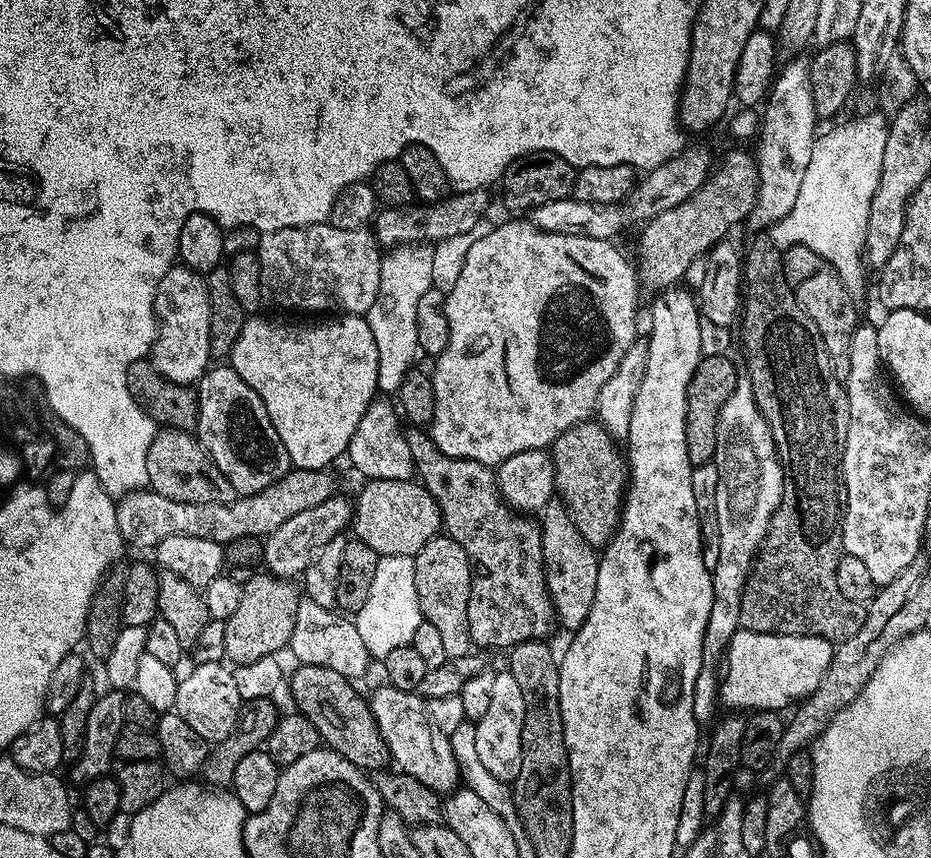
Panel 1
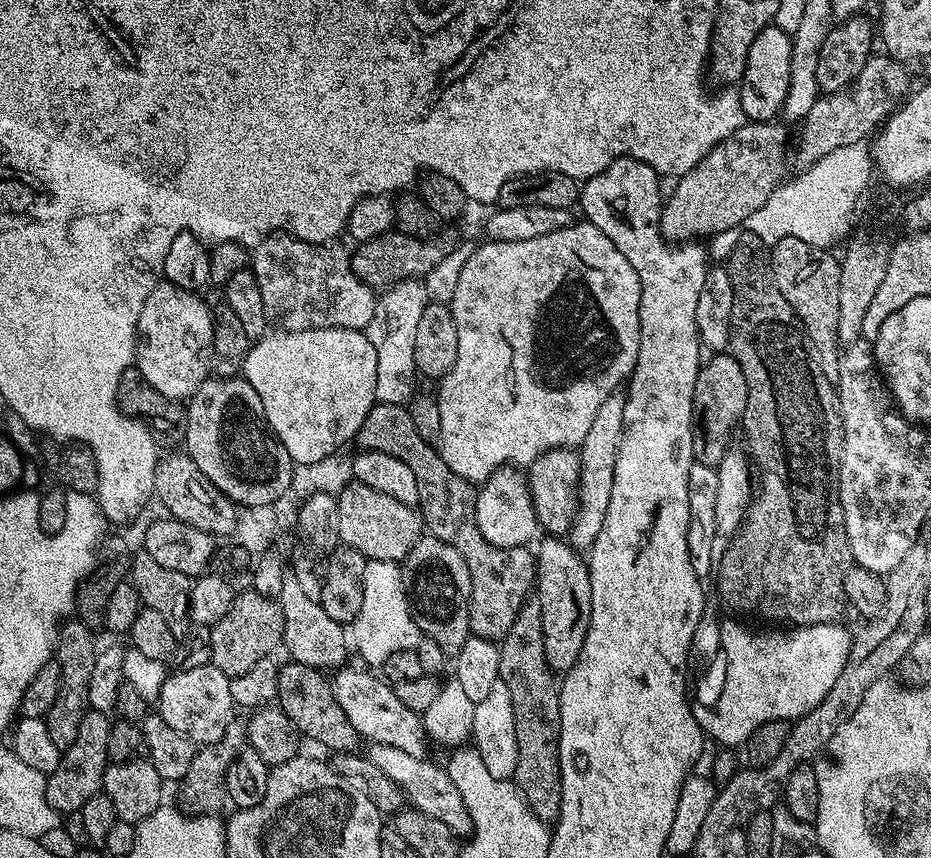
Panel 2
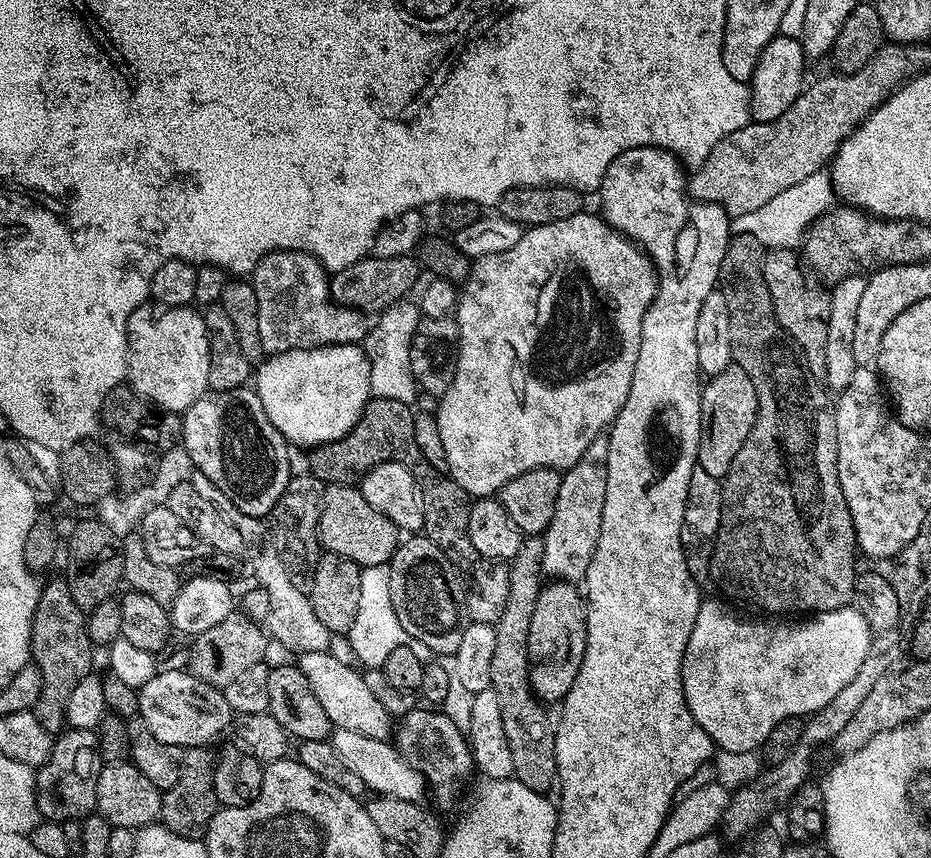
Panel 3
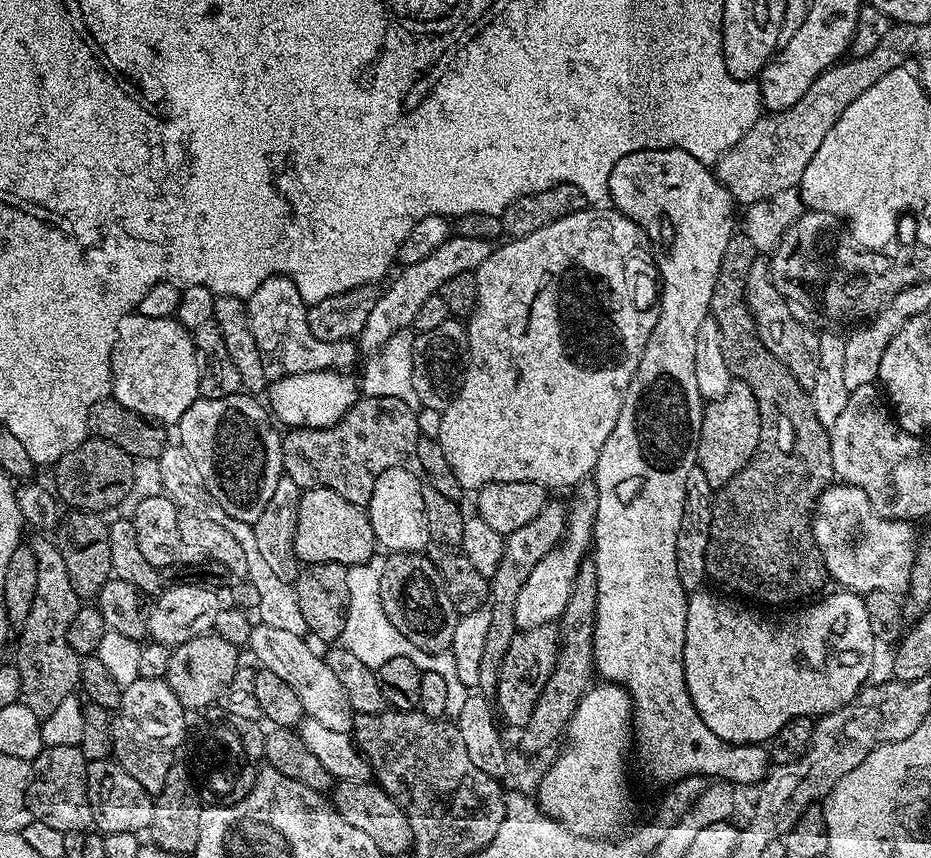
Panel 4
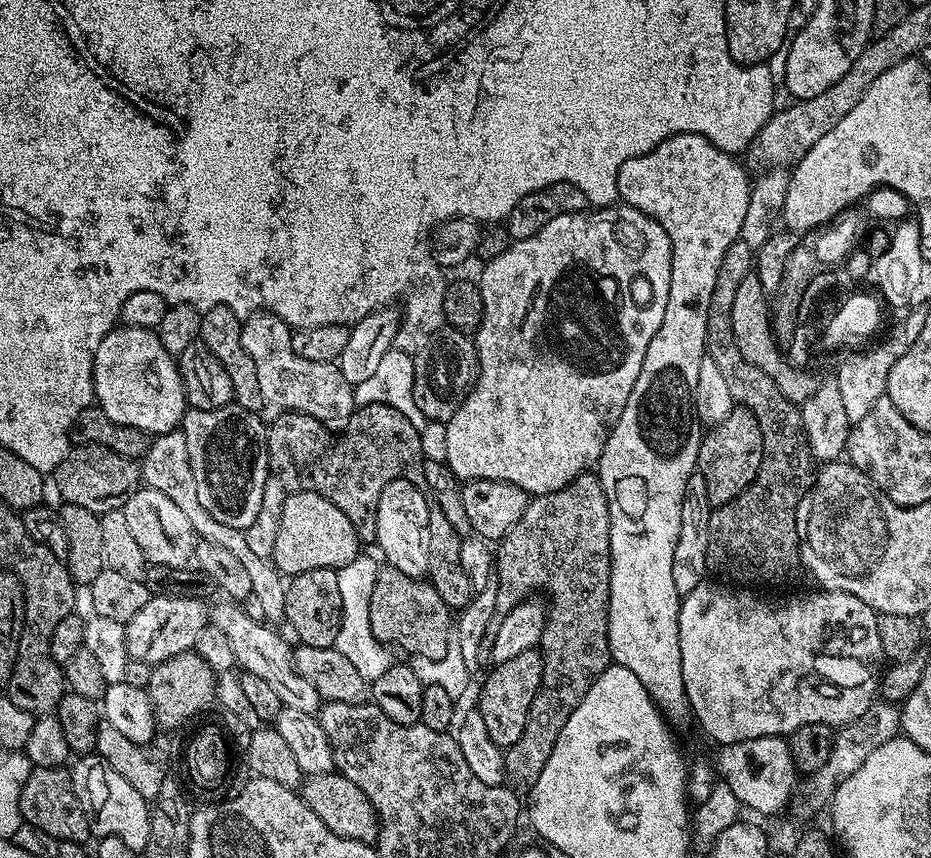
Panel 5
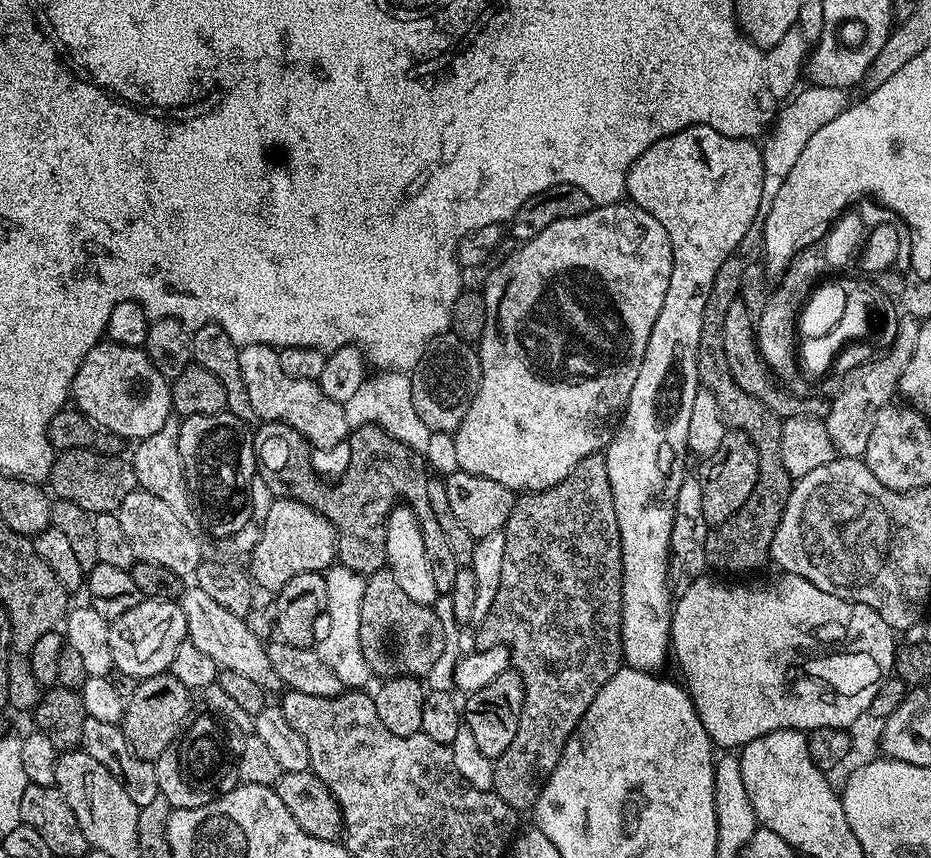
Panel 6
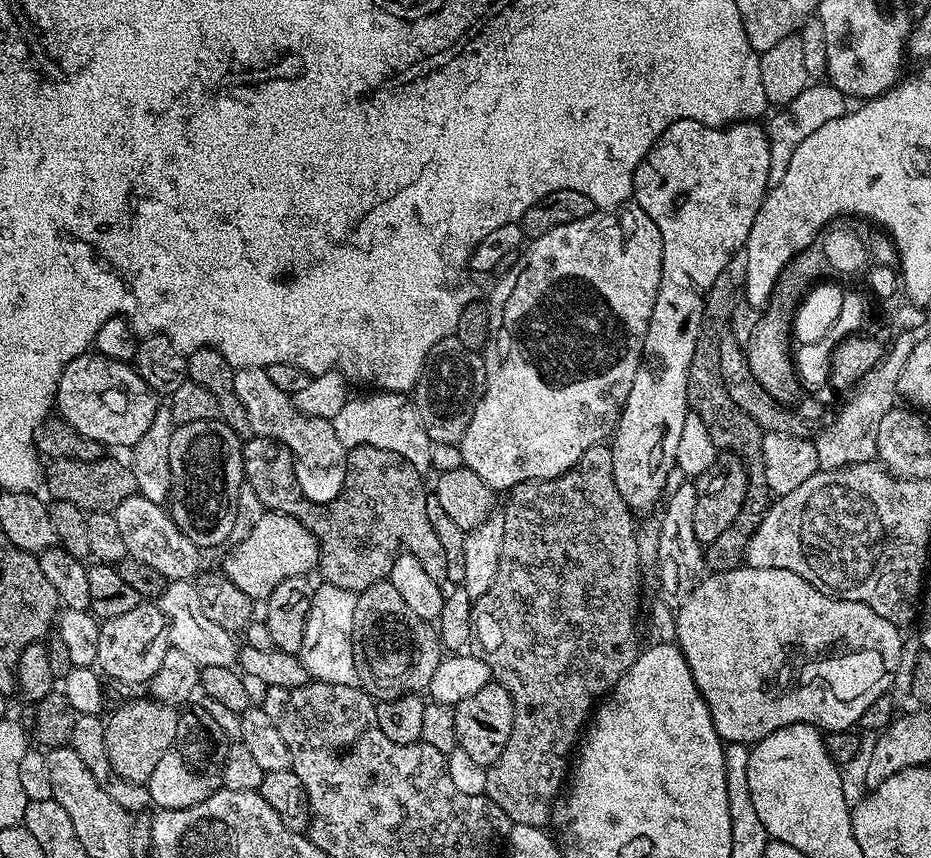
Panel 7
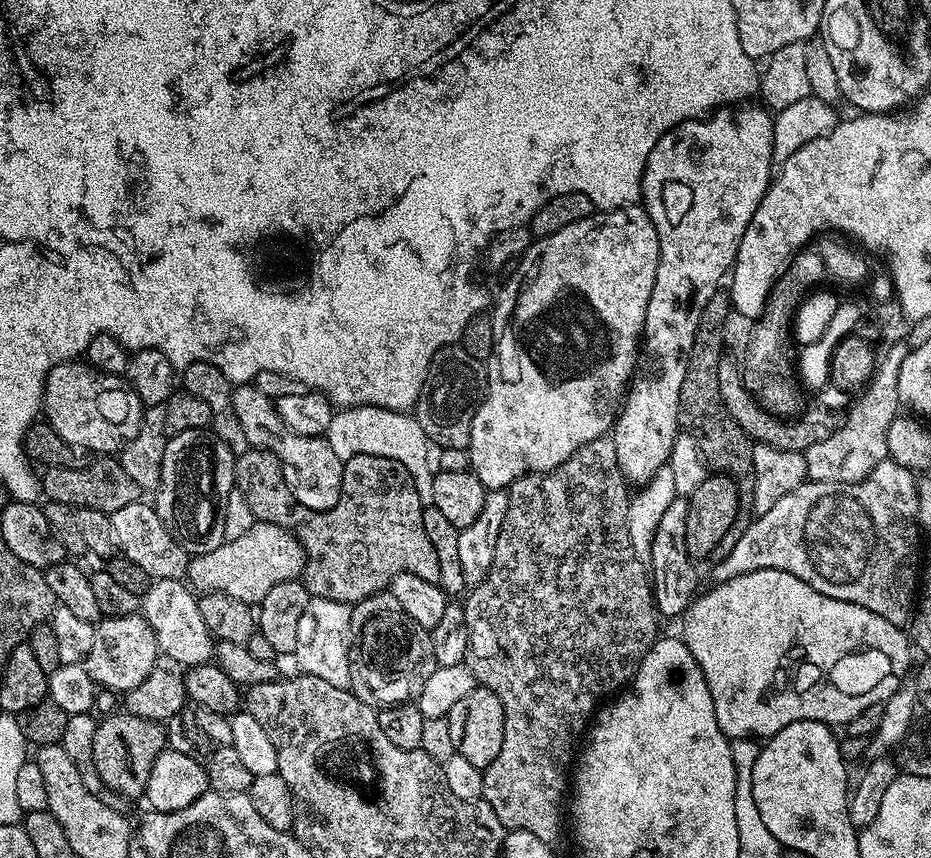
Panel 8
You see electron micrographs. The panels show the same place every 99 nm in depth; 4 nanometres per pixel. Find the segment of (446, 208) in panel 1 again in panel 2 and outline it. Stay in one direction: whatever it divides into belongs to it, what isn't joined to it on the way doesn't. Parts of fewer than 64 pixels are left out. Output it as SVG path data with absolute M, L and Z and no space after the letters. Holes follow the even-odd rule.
M403 230L385 232L378 238L361 241L351 253L351 266L360 280L374 290L392 287L402 280L422 278L450 254L458 240L452 236L414 237Z

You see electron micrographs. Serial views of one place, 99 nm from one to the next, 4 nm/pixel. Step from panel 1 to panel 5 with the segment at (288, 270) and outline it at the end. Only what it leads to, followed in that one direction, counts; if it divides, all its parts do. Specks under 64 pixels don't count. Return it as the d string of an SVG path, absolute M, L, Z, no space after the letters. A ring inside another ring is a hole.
M263 310L252 313L241 323L242 347L246 354L250 354L250 362L258 370L258 390L262 398L269 404L277 404L277 409L286 412L301 412L315 420L321 420L326 426L343 425L357 409L356 394L353 385L342 378L339 367L335 363L320 363L308 361L294 352L292 345L293 329L282 318L278 318L272 312Z

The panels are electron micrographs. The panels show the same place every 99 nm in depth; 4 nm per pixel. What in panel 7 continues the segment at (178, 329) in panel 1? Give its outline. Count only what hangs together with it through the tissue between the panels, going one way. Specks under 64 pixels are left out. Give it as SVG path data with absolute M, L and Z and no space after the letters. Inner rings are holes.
M89 350L83 356L74 358L74 362L70 362L66 370L62 370L62 378L56 387L55 407L59 415L63 416L66 422L70 422L74 430L78 430L78 434L86 434L86 438L94 438L94 442L105 445L109 449L131 450L140 441L142 434L150 430L156 412L162 407L161 401L156 400L159 400L157 393L153 392L152 387L136 373L131 363L106 358Z

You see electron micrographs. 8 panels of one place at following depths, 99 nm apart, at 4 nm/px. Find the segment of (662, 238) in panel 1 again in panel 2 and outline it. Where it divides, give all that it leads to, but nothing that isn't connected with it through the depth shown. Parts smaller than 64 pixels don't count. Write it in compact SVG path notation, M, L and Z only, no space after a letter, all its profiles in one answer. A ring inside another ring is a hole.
M745 122L737 132L730 134L694 170L675 181L676 189L667 193L660 210L660 233L669 242L696 242L700 236L720 236L731 228L739 229L754 214L754 210L762 210L770 198L770 194L779 188L784 176L784 155L788 152L788 132L780 122Z

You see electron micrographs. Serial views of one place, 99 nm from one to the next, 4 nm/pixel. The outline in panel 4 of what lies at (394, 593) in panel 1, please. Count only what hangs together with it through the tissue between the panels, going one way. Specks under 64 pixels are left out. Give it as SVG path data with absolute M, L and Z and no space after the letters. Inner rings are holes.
M377 554L371 556L366 562L353 564L346 574L346 588L350 590L348 599L348 613L346 614L346 626L342 630L340 640L342 647L350 650L354 658L360 659L363 664L373 670L382 666L382 662L390 662L390 658L410 658L414 666L418 666L421 672L433 672L446 681L446 694L452 692L456 696L456 704L460 704L460 696L468 696L470 689L458 682L458 670L454 667L454 658L450 654L433 654L414 646L402 630L398 630L386 618L386 610L382 610L382 598L380 587L382 586L382 570L385 557Z

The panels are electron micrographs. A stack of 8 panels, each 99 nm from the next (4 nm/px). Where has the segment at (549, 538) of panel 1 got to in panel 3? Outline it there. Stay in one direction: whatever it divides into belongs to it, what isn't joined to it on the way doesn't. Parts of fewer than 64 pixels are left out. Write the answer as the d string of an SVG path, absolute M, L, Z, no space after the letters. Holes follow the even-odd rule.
M552 582L541 587L534 602L528 631L528 681L532 695L545 705L555 705L574 686L588 645L588 609L581 589L572 582Z

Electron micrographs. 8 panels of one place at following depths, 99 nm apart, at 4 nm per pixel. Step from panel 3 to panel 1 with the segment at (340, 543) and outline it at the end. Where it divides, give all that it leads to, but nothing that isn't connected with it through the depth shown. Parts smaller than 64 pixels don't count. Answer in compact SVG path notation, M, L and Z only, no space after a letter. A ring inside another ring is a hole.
M368 480L365 488L354 496L350 525L355 539L366 542L370 550L382 556L411 556L426 546L441 531L440 511L436 500L423 483L411 480Z

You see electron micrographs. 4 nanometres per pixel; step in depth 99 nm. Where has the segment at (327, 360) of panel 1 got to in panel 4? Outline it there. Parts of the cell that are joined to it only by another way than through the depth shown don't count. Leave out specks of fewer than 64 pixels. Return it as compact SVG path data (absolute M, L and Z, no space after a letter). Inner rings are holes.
M340 370L303 372L273 379L267 396L271 415L281 425L288 424L284 426L289 429L334 427L356 404L358 384L355 379L351 380L348 374Z

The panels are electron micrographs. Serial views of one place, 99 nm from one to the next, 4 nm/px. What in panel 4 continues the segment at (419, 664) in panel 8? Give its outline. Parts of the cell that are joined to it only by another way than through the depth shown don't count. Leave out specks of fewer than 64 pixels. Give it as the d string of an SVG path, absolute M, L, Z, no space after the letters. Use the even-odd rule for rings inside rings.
M418 552L391 553L384 561L380 597L386 618L390 618L395 628L402 630L414 646L433 654L444 654L451 649L458 613L454 602L450 602L442 574L427 555Z

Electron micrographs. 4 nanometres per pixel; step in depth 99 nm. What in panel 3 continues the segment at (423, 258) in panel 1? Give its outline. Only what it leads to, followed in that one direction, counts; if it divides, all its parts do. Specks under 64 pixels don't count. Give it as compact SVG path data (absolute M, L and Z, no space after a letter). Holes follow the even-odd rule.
M397 302L379 313L368 329L368 337L363 340L362 347L367 352L370 362L372 396L394 398L394 402L412 406L416 404L418 389L414 374L410 370L410 346L422 317L419 307L415 303L408 303Z

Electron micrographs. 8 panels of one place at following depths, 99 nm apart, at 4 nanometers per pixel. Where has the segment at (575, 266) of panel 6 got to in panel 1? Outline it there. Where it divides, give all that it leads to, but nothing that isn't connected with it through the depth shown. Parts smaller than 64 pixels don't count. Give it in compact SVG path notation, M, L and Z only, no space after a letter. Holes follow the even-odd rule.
M508 218L505 224L497 223L466 253L466 262L462 265L462 275L454 282L454 290L444 297L446 322L450 322L450 342L446 350L435 357L436 369L431 369L434 386L434 418L430 425L433 442L442 450L442 454L482 462L489 466L499 466L506 458L522 450L535 448L547 449L566 430L575 424L583 424L595 413L596 399L606 386L606 378L618 370L618 362L626 358L626 350L638 339L636 332L636 307L640 304L640 284L637 269L615 248L612 240L598 238L574 238L574 234L550 234L520 218Z

